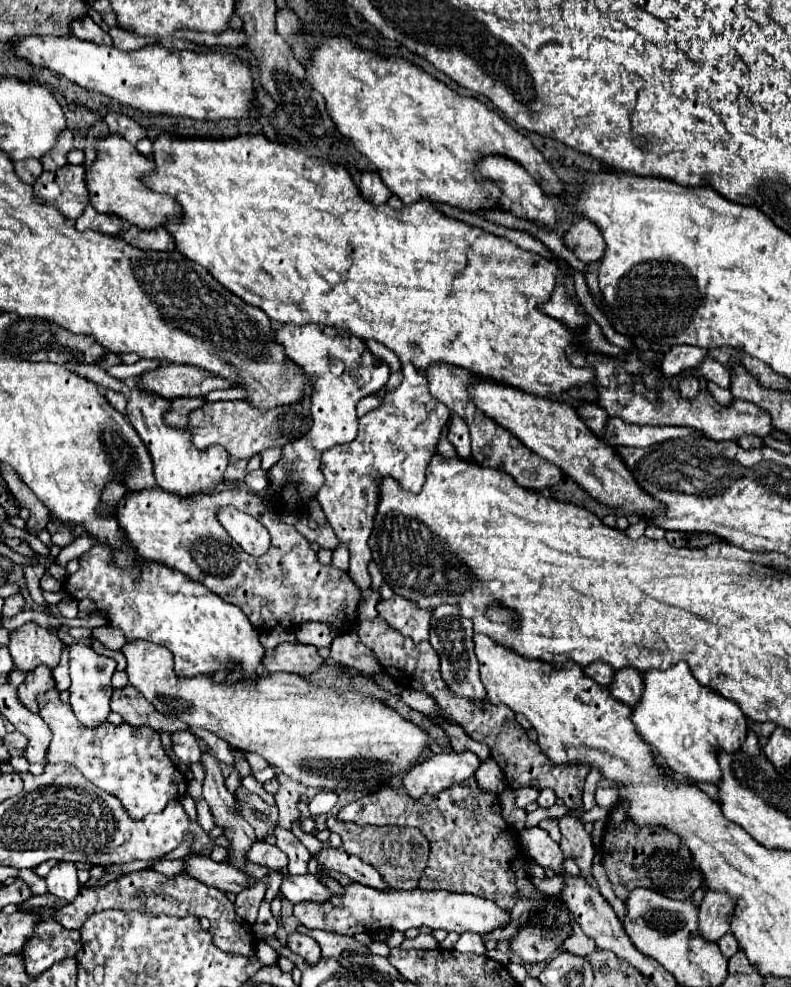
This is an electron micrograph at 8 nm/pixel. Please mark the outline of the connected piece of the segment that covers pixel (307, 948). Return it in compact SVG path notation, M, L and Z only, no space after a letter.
M300 932L288 934L286 946L292 952L296 952L298 956L302 956L304 960L308 960L308 962L318 962L320 960L320 946L318 946L318 942L314 938L306 936L306 934L300 934Z

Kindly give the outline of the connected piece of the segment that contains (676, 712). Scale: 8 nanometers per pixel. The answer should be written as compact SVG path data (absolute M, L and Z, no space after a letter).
M686 664L668 670L648 670L642 676L644 692L632 708L632 722L642 738L652 744L674 772L686 774L698 782L720 780L716 750L736 752L746 738L746 716L740 706L698 684Z

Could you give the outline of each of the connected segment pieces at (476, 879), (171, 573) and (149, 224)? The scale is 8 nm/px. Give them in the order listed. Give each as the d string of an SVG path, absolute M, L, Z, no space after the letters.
M468 778L440 794L434 796L422 796L422 800L414 800L406 794L404 788L394 790L392 786L380 788L380 792L364 796L362 800L356 800L342 808L342 822L354 822L354 824L374 824L374 826L414 826L422 830L424 836L428 836L430 842L430 856L428 866L422 872L418 880L418 888L422 890L448 890L448 892L462 892L472 894L480 898L488 898L496 902L504 910L512 910L512 906L522 898L536 896L536 890L530 882L530 876L524 870L526 856L512 858L512 846L514 846L514 834L510 832L510 826L504 822L500 814L500 804L494 794L484 794L480 786L476 786L476 778Z
M104 544L92 546L80 556L80 568L68 576L64 588L76 600L90 596L96 608L108 608L108 622L124 632L126 640L150 640L166 646L174 654L174 668L180 676L216 674L224 668L240 666L244 678L256 678L264 648L256 628L232 604L224 602L204 584L162 562L138 558L132 570L122 570L112 560L112 550Z
M108 134L104 140L98 140L94 148L96 148L96 160L92 162L90 168L86 168L84 180L86 180L90 204L98 212L120 216L142 230L164 226L168 220L172 220L178 214L180 206L176 206L174 198L166 194L156 194L140 182L142 176L148 176L152 172L152 160L144 158L136 150L136 146L132 146L118 134Z

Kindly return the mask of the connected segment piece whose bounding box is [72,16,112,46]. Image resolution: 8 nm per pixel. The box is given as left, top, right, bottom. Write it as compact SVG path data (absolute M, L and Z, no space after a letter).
M76 18L76 22L72 22L72 34L80 40L88 40L88 42L96 42L96 44L112 44L112 38L100 30L100 26L90 18Z

